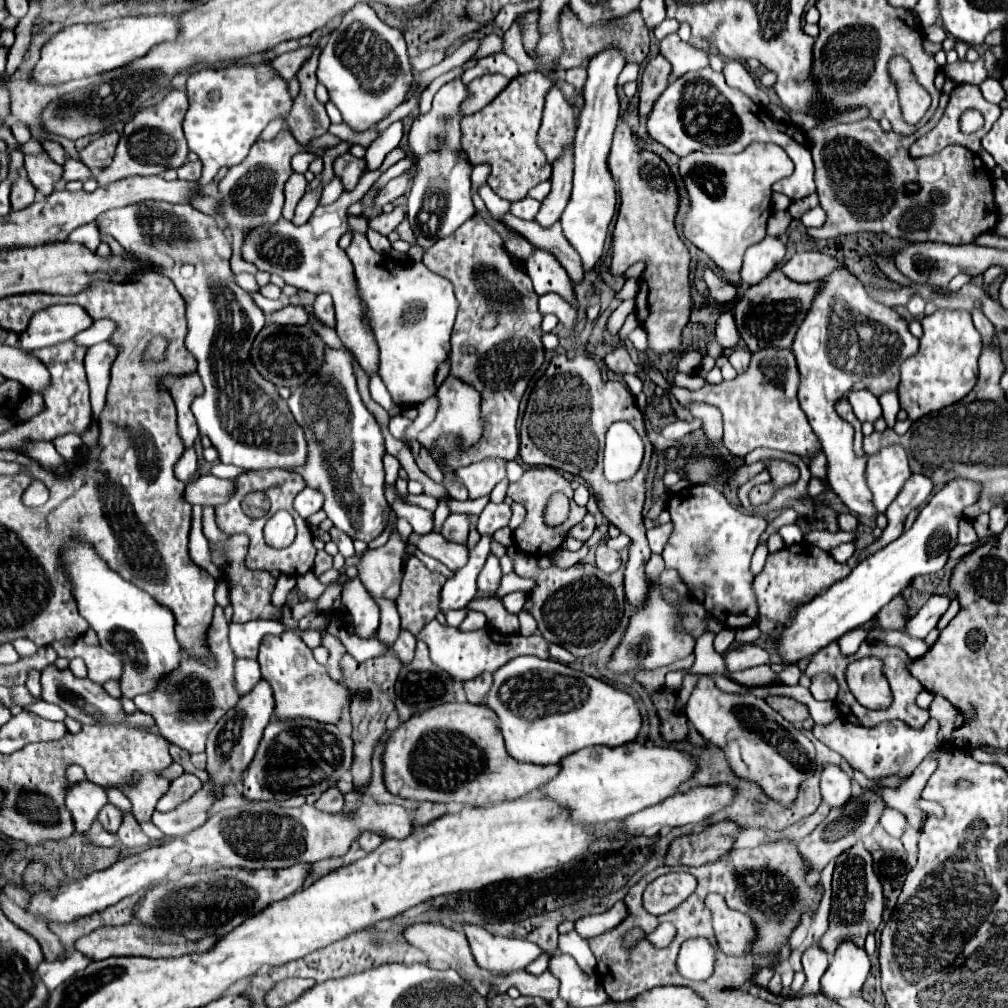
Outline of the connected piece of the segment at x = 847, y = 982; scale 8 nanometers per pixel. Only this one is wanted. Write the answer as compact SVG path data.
M842 942L830 958L826 974L822 976L822 994L832 1004L840 998L854 996L862 990L868 972L870 958L866 956L866 952L850 942Z

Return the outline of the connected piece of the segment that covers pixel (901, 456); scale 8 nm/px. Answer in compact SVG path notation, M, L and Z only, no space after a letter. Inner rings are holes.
M888 446L868 456L866 480L874 494L874 506L878 512L886 512L910 476L908 454L902 450L902 446Z

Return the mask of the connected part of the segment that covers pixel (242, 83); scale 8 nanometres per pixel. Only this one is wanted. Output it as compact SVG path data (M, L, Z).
M260 62L260 64L230 64L226 68L202 68L202 70L194 70L188 74L188 82L186 82L186 94L188 94L188 112L184 118L184 134L188 140L188 148L198 154L198 158L204 164L204 172L202 172L202 184L210 184L212 178L216 176L216 172L222 166L234 166L240 164L252 144L256 142L258 134L278 116L282 116L286 120L286 116L292 112L292 96L288 90L288 82L274 72L270 62Z

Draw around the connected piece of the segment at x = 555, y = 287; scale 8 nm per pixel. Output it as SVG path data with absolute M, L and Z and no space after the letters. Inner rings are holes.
M534 250L532 258L526 260L526 272L534 282L534 292L538 296L546 292L558 292L562 298L566 298L572 306L576 306L574 292L572 292L572 282L566 274L566 270L550 256L550 252Z

